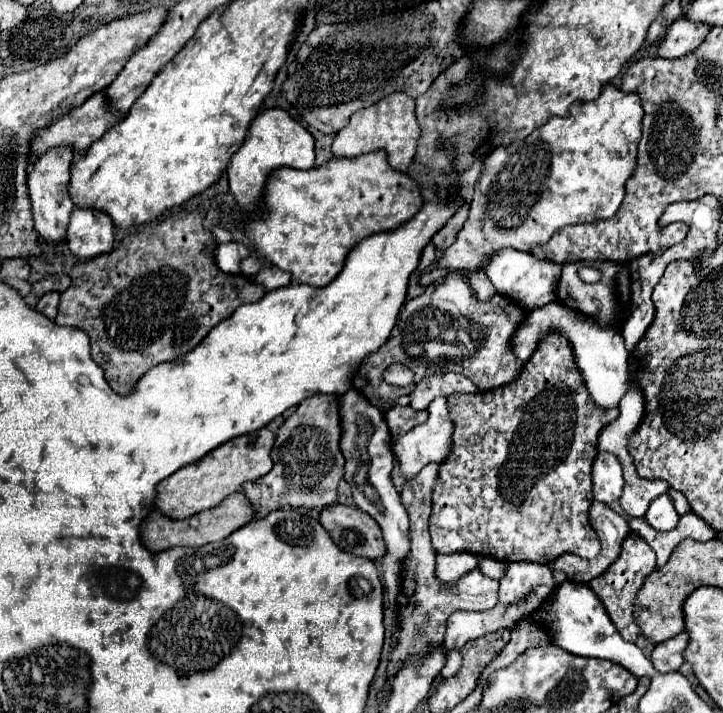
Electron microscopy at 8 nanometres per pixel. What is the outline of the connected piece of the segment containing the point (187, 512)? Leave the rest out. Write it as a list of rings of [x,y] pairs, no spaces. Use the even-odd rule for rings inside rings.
[[[263,427],[255,433],[239,435],[215,447],[215,451],[209,451],[197,463],[181,467],[179,471],[175,471],[157,485],[157,495],[153,501],[155,509],[171,519],[187,519],[199,511],[215,507],[227,495],[237,493],[245,481],[259,479],[271,471],[273,461],[269,453],[273,449],[273,443],[275,443],[275,435],[267,427]]]

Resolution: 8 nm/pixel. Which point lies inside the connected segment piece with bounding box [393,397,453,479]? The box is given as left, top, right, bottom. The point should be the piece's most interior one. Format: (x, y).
(431, 441)

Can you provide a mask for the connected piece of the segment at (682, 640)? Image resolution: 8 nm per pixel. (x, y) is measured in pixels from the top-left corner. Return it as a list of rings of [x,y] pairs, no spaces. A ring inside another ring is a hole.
[[[679,633],[677,637],[671,637],[659,645],[655,645],[651,653],[651,663],[659,673],[677,671],[683,665],[683,649],[687,647],[687,633]]]

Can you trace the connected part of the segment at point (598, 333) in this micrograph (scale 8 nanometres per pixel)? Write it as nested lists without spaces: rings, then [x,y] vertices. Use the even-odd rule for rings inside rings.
[[[557,301],[549,303],[547,307],[539,307],[533,313],[529,313],[527,319],[523,321],[523,325],[515,331],[513,351],[515,351],[517,359],[521,359],[523,363],[529,361],[529,357],[533,355],[533,351],[537,349],[541,339],[553,331],[563,335],[571,343],[573,355],[577,359],[575,361],[577,369],[581,371],[593,401],[603,409],[617,407],[621,397],[629,389],[629,365],[627,365],[629,351],[625,349],[619,321],[595,323],[591,317],[587,317],[575,309],[569,309],[569,307],[561,307],[561,303],[557,303]]]

